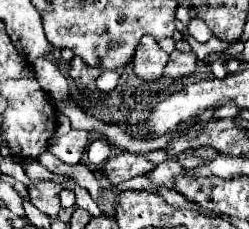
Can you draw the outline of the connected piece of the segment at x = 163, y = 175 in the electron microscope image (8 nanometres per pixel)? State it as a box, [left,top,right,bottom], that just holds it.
[146,159,186,191]

